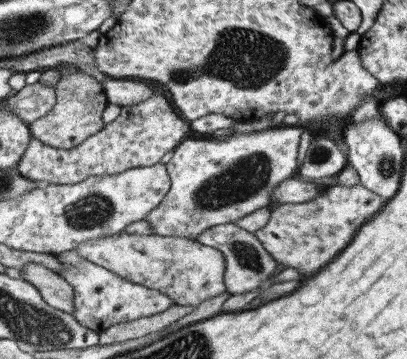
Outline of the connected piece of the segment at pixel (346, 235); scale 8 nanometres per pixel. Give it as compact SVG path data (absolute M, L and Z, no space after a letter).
M359 182L353 186L325 186L310 201L275 207L267 224L254 235L276 264L296 268L299 274L311 276L331 262L333 256L351 242L357 228L377 213L384 203L384 199Z

